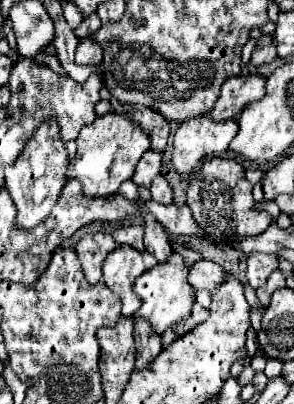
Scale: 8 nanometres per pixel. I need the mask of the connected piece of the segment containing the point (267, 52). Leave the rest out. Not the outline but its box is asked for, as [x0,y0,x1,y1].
[250,38,276,66]

